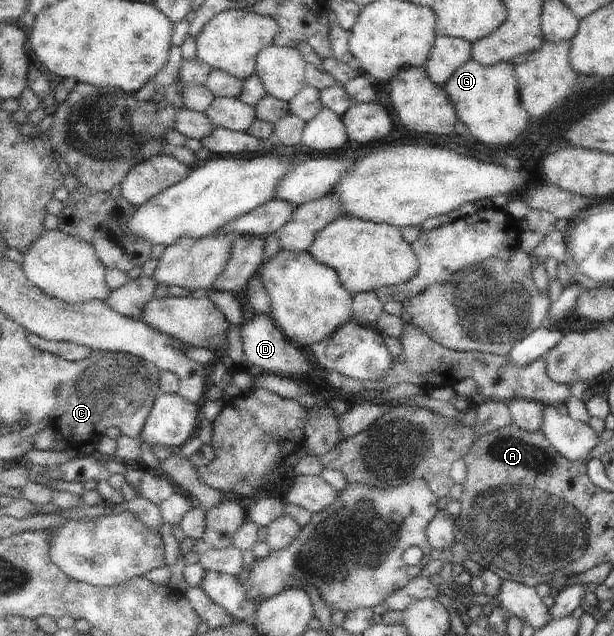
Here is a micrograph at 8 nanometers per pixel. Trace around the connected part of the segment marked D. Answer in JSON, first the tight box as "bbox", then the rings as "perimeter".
{"bbox":[239,312,311,379],"perimeter":[[[255,312],[251,319],[246,319],[239,327],[239,335],[243,342],[242,348],[246,367],[255,371],[286,375],[292,379],[308,377],[311,370],[306,354],[303,355],[300,348],[284,336],[284,333],[266,313],[256,314]]]}

